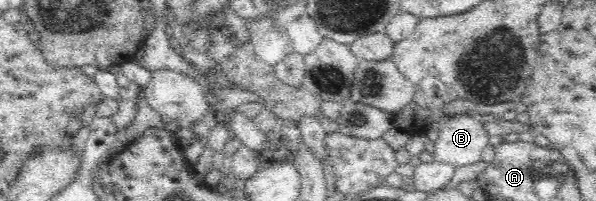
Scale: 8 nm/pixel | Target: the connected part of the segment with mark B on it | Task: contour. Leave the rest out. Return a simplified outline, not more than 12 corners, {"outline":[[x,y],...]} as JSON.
{"outline":[[468,113],[443,120],[433,158],[458,167],[480,162],[489,137]]}

